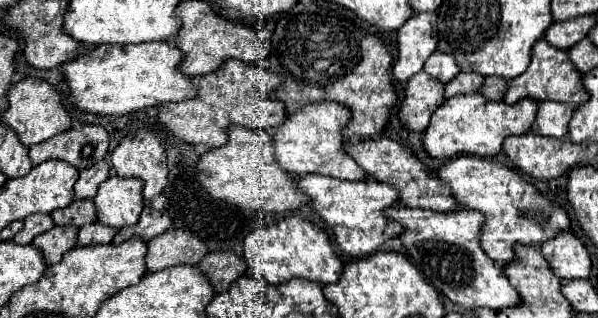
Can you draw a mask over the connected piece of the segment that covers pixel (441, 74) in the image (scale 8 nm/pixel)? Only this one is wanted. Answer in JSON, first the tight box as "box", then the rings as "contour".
{"box":[423,51,459,83],"contour":[[[435,51],[435,53],[425,61],[423,71],[425,71],[429,77],[441,81],[441,83],[447,83],[447,81],[451,81],[451,79],[459,73],[459,67],[455,65],[455,59],[453,59],[453,57]]]}

